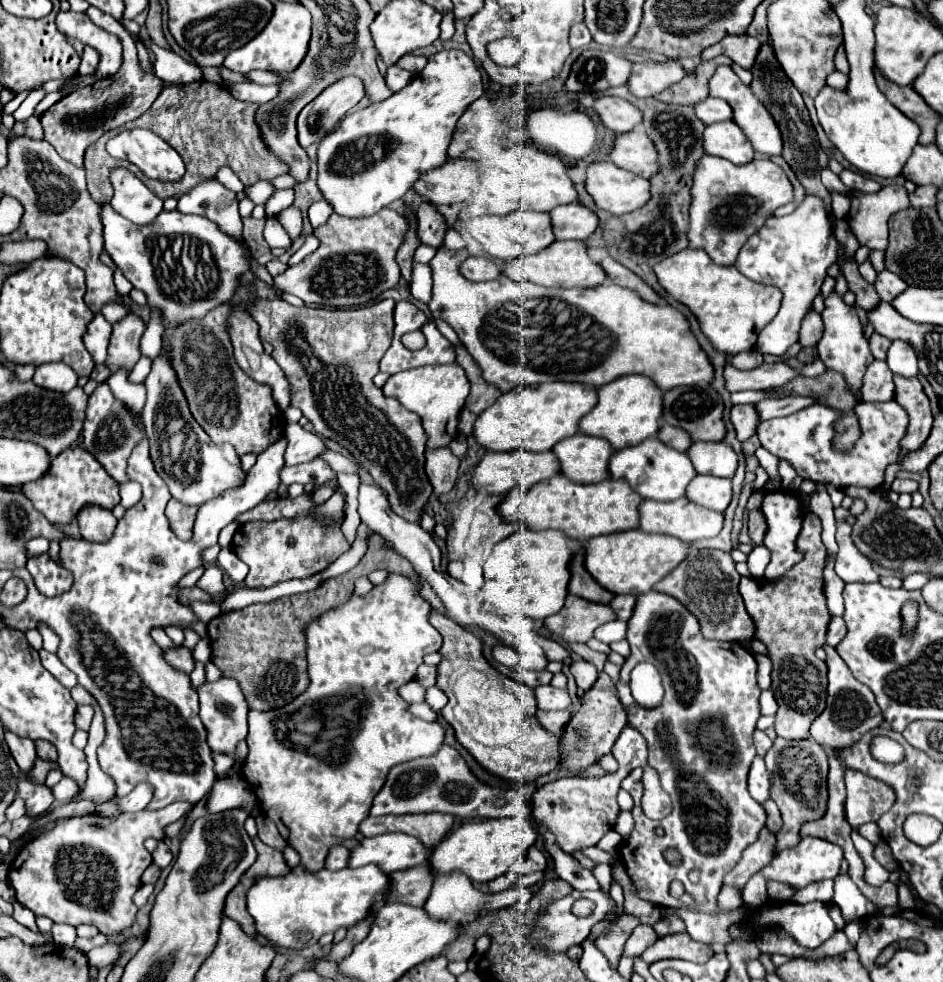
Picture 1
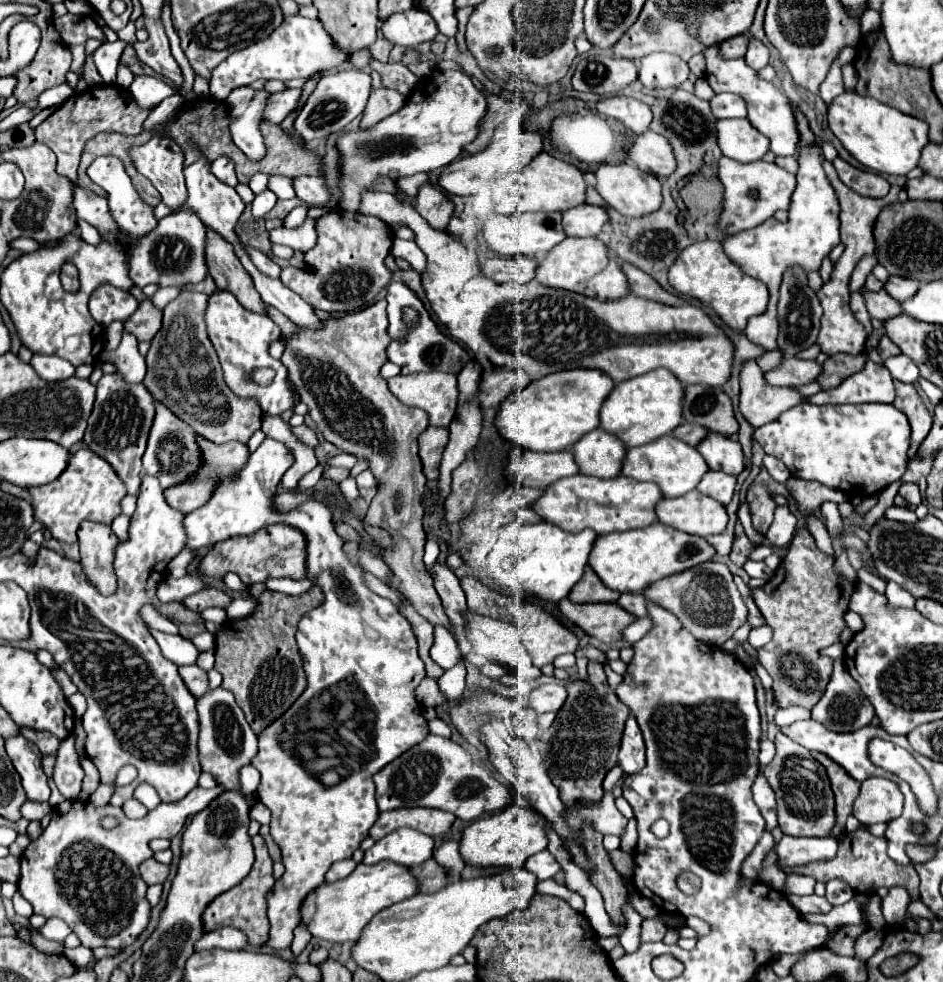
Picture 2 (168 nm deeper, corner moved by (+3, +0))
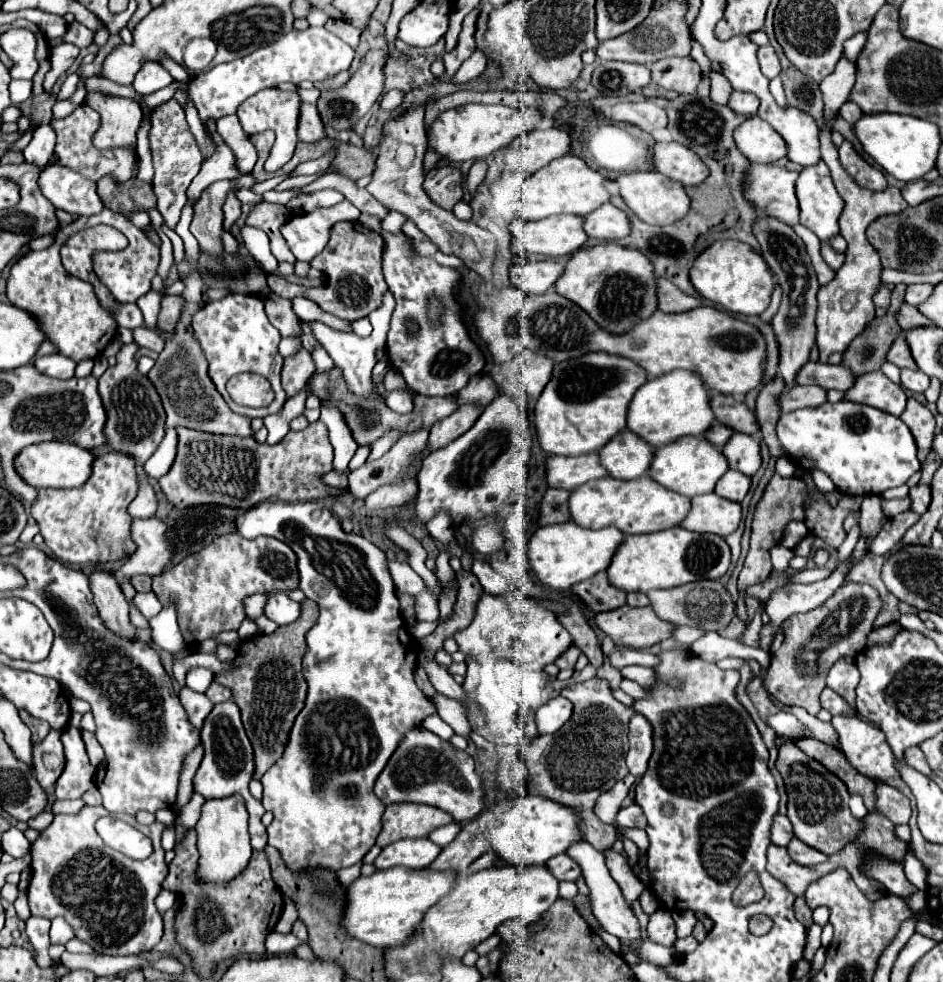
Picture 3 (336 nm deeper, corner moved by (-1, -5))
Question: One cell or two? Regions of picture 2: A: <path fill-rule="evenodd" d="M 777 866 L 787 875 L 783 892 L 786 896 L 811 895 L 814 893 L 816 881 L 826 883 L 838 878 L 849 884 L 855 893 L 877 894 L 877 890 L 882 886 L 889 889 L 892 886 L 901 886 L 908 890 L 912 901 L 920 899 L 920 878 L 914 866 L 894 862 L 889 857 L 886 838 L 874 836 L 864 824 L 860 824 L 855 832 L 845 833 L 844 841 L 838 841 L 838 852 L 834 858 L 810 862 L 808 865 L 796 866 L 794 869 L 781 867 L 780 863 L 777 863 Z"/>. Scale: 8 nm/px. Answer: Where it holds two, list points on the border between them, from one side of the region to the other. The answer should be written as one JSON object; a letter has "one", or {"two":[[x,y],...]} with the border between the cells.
{"A":{"two":[[787,875],[791,873],[809,875],[816,880]]}}

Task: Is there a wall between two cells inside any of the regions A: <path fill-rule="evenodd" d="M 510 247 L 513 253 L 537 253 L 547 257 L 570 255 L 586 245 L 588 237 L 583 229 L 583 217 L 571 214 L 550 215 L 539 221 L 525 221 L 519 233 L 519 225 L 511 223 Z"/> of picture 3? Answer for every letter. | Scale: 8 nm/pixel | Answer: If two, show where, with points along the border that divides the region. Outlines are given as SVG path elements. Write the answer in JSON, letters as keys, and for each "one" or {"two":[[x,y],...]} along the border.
{"A":"one"}

